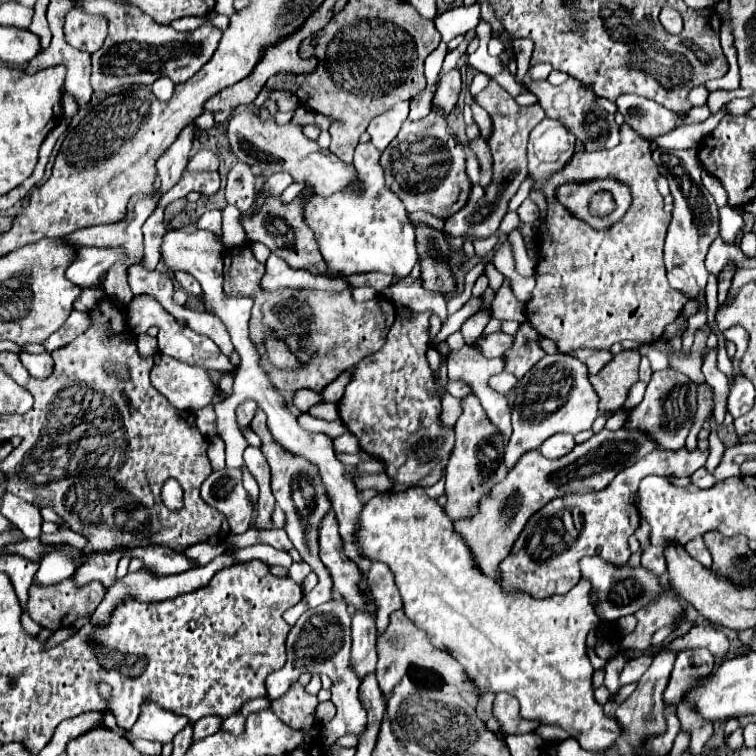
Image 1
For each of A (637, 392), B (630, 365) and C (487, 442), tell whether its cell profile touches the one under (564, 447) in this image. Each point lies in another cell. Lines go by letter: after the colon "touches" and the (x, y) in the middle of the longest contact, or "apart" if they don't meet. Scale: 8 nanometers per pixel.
A: apart
B: apart
C: apart

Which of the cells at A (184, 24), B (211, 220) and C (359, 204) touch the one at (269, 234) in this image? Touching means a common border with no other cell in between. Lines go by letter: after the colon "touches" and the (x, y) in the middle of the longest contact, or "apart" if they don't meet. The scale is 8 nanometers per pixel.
A: apart
B: apart
C: touches (312, 235)

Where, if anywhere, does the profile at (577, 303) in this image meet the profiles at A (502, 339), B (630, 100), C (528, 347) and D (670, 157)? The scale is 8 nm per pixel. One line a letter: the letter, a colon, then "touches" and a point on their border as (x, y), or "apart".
A: apart
B: touches (639, 135)
C: touches (534, 327)
D: touches (664, 264)

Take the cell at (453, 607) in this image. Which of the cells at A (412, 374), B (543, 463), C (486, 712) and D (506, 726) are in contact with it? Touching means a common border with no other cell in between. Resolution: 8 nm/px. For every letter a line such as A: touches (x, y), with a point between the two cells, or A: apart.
A: touches (402, 490)
B: touches (472, 553)
C: touches (487, 692)
D: touches (518, 707)

